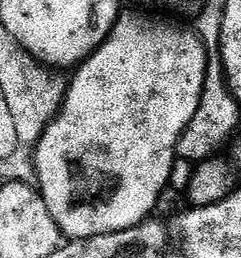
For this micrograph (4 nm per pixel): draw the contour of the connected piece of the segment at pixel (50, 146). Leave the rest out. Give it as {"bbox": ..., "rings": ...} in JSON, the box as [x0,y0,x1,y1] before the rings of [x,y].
{"bbox":[26,18,210,241],"rings":[[[162,18],[153,20],[137,20],[135,24],[129,24],[120,21],[112,29],[112,35],[101,48],[96,49],[83,64],[79,65],[76,81],[71,82],[67,89],[67,96],[60,106],[59,112],[55,117],[50,117],[44,124],[44,136],[42,136],[42,146],[38,152],[30,154],[26,162],[26,167],[34,172],[42,174],[51,173],[55,183],[64,184],[60,188],[62,195],[68,199],[68,208],[58,212],[56,224],[60,227],[61,233],[73,241],[86,241],[94,238],[96,235],[112,235],[115,232],[129,231],[143,224],[153,214],[156,203],[160,200],[160,195],[168,188],[168,183],[172,180],[172,175],[176,172],[176,155],[182,152],[182,145],[186,137],[191,133],[193,124],[196,123],[196,117],[200,115],[205,103],[204,87],[208,84],[208,60],[210,64],[210,48],[203,44],[194,33],[188,28],[179,28],[176,24],[167,24]]]}

